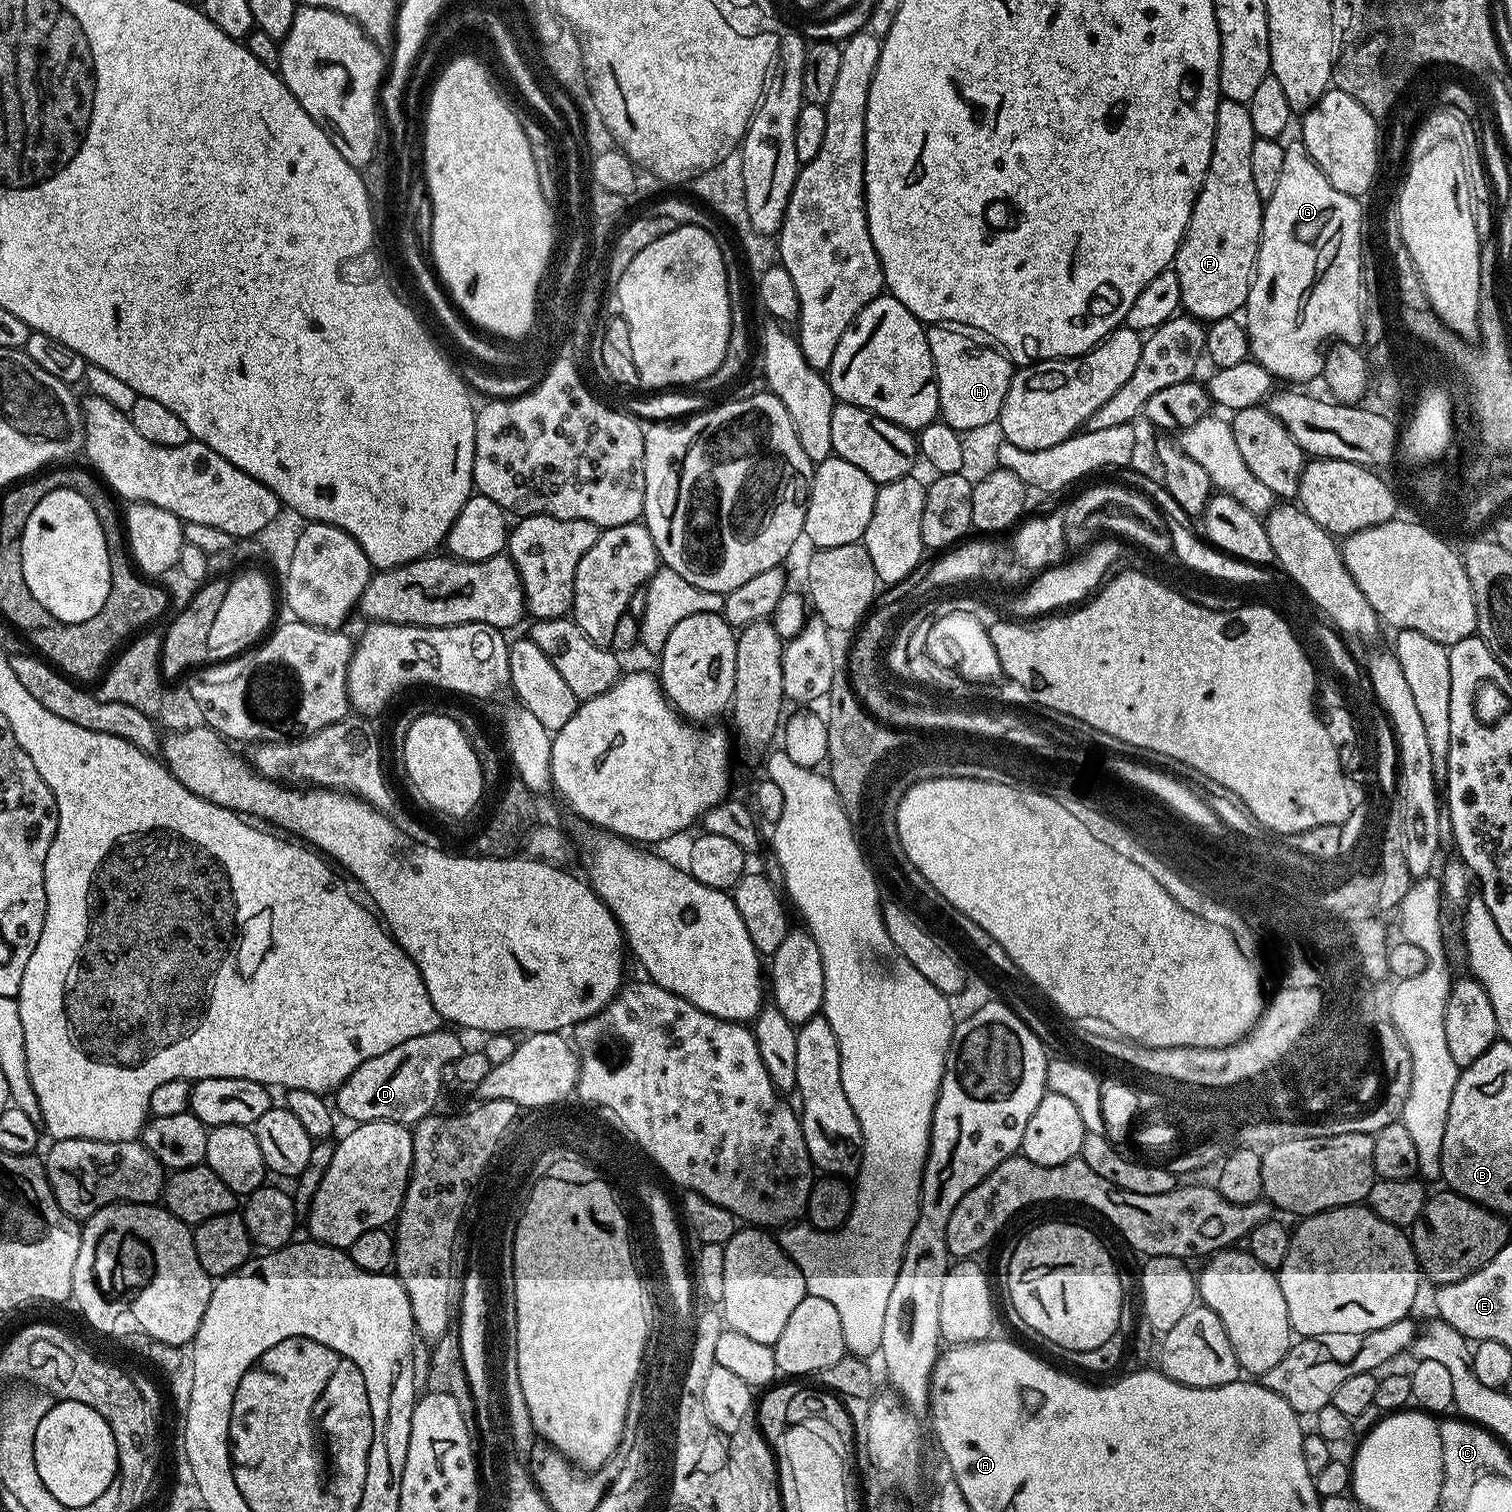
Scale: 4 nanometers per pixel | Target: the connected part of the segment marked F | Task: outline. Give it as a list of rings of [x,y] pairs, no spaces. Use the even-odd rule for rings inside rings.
[[[1221,99],[1216,108],[1216,133],[1212,143],[1210,166],[1196,196],[1190,222],[1186,226],[1174,261],[1180,287],[1180,307],[1187,315],[1201,322],[1236,316],[1239,308],[1241,311],[1248,302],[1248,291],[1252,288],[1252,278],[1256,271],[1256,255],[1260,249],[1264,221],[1264,204],[1258,190],[1254,190],[1254,178],[1250,171],[1250,150],[1254,150],[1256,139],[1258,137],[1254,134],[1247,104]]]

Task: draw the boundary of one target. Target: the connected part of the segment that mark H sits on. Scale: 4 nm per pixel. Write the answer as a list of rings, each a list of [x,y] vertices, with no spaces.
[[[932,326],[927,333],[943,423],[960,433],[999,421],[1002,402],[1012,381],[1012,361],[999,347],[987,348],[975,340],[975,335],[956,326]]]

